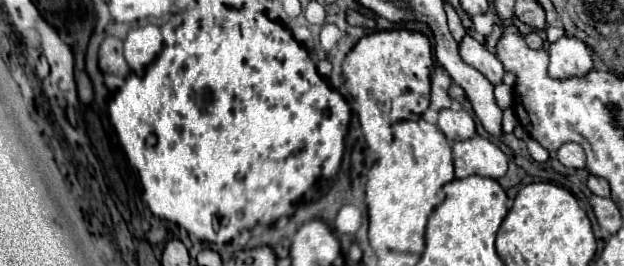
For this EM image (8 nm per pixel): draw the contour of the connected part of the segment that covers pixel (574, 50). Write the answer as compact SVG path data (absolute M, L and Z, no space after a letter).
M562 37L550 45L550 65L548 75L554 79L568 79L586 75L592 69L590 49L574 37Z

